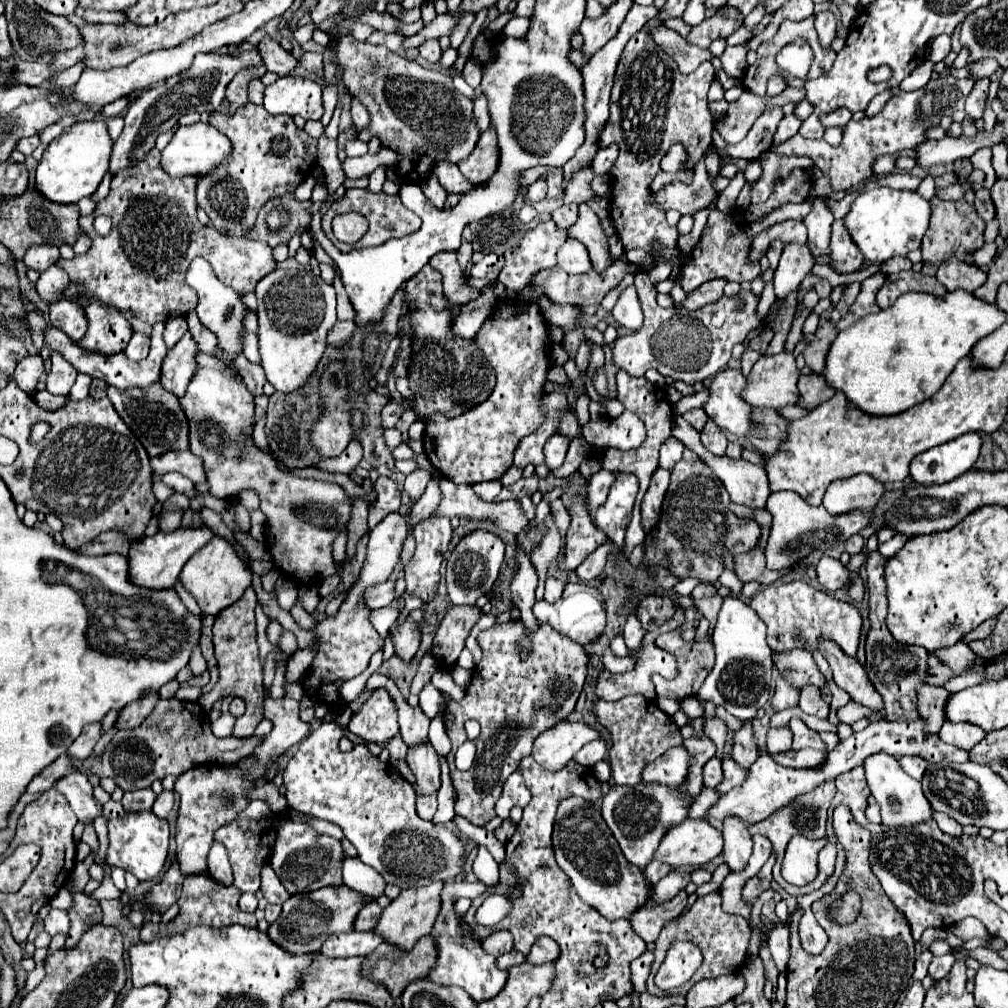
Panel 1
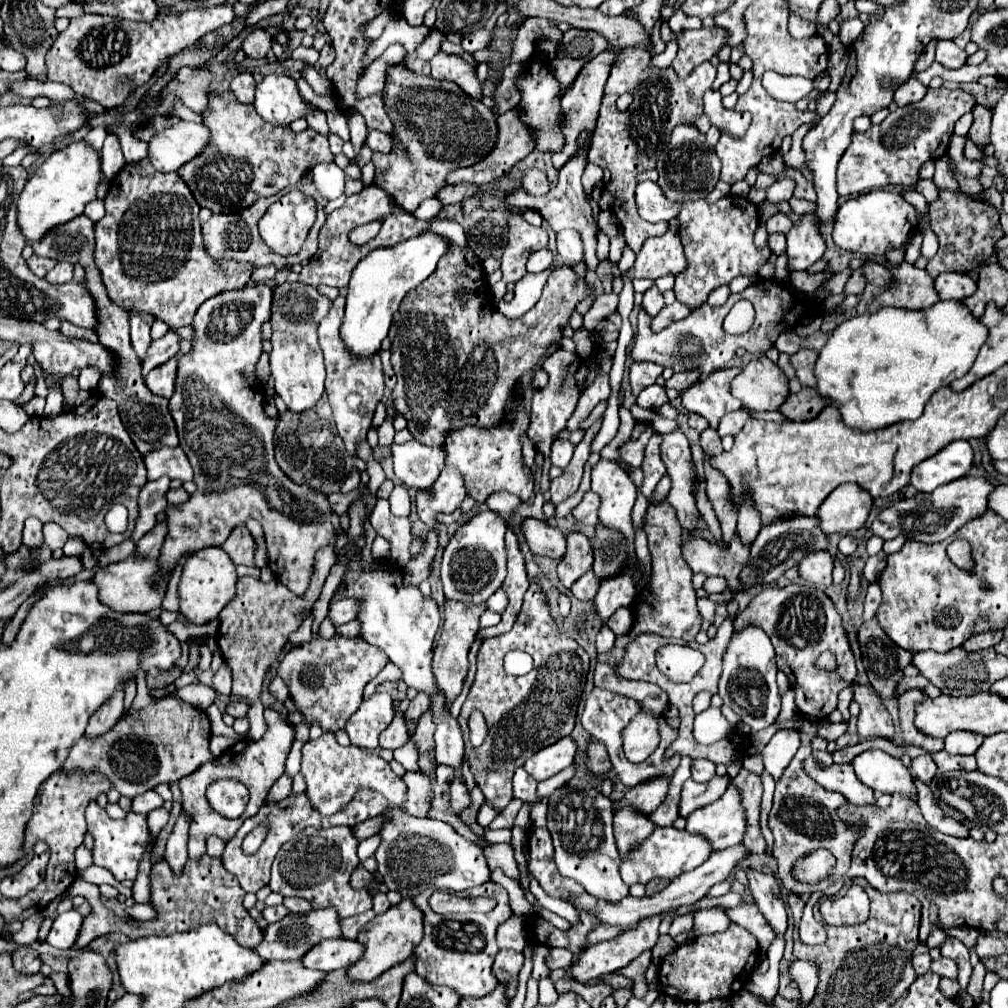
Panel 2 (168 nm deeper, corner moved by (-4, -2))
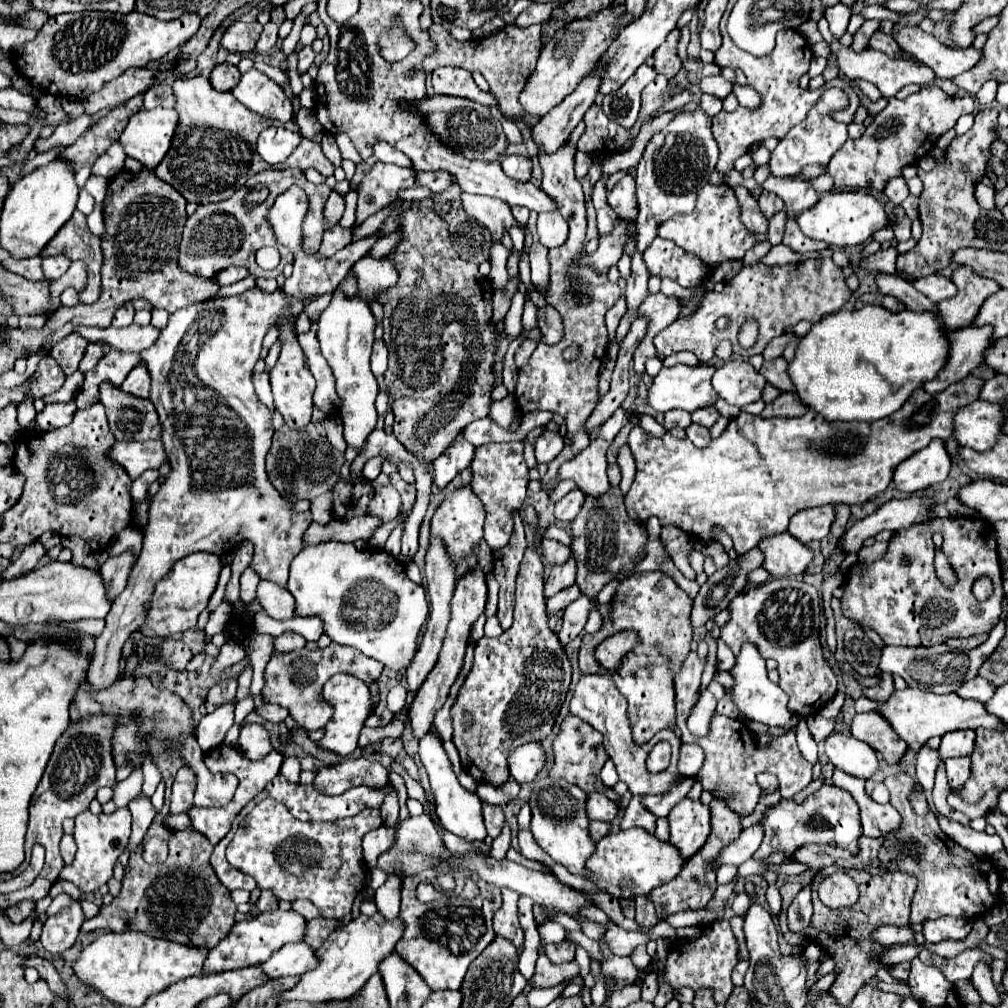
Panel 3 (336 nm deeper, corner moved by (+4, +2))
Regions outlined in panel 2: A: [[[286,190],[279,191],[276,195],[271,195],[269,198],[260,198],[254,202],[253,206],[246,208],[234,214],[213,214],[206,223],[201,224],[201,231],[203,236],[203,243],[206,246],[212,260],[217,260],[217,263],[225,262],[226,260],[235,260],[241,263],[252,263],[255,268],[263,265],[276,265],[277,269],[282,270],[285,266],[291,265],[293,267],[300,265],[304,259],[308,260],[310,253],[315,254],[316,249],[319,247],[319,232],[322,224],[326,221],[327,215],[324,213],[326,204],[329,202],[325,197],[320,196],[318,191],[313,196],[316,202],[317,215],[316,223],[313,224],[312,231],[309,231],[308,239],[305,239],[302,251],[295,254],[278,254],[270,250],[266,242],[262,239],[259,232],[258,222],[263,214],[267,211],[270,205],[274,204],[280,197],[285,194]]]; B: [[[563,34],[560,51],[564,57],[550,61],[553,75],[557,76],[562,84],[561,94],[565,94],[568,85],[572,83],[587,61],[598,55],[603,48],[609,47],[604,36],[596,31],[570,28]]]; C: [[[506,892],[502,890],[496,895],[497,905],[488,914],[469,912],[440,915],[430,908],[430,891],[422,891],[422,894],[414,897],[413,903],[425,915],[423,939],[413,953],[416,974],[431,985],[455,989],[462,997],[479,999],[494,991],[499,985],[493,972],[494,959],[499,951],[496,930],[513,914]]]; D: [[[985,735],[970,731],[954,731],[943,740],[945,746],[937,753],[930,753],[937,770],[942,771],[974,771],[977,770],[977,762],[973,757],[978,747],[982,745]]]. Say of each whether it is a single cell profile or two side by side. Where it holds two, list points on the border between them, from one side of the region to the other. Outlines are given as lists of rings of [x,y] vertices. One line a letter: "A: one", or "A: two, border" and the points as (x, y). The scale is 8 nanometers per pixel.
A: one
B: one
C: one
D: two, border (943, 749), (952, 754), (972, 755)

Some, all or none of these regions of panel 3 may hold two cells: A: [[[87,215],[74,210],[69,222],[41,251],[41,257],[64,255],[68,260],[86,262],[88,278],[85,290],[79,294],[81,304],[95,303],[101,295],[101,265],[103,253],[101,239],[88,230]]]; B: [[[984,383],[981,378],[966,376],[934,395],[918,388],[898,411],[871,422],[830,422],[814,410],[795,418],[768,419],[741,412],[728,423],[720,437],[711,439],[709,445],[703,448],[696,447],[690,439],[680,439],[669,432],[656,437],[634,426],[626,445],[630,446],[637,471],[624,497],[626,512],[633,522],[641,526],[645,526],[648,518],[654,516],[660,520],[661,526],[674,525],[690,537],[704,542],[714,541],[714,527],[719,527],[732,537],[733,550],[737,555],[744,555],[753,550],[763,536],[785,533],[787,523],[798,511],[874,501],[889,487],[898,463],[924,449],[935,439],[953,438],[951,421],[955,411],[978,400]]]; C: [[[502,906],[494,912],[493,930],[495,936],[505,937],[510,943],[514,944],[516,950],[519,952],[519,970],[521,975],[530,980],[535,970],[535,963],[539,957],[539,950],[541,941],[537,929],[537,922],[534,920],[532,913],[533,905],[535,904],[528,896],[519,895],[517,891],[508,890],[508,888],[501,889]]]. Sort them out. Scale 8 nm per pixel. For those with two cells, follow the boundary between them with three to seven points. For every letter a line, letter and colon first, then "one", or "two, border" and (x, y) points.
A: one
B: one
C: two, border (521, 895), (517, 901), (518, 920), (524, 936), (520, 952)

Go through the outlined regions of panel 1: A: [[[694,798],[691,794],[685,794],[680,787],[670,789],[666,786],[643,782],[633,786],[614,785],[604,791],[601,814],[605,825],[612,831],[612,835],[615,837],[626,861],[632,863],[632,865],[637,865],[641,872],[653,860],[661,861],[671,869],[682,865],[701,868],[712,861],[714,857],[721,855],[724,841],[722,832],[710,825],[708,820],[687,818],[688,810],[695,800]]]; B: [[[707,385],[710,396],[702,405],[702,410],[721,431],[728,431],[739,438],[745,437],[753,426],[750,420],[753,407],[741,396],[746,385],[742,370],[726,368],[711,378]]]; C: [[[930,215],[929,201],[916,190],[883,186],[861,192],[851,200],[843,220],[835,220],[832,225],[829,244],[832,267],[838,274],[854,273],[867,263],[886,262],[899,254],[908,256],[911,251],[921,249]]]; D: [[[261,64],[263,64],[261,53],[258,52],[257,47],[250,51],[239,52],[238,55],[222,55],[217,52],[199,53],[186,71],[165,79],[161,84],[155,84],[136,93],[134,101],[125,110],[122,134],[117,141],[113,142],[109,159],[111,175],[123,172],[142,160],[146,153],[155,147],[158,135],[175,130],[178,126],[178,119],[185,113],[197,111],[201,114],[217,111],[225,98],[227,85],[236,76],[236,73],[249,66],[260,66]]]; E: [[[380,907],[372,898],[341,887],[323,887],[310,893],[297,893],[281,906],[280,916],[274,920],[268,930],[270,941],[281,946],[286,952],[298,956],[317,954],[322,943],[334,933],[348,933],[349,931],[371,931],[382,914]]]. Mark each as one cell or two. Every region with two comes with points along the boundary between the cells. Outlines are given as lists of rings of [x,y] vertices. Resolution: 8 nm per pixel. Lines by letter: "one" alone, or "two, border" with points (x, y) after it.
A: two, border (687, 818), (675, 824), (660, 839), (657, 849), (652, 855), (653, 859)
B: one
C: two, border (843, 220), (842, 226), (866, 263)
D: one
E: two, border (373, 900), (369, 900), (357, 912), (353, 920), (353, 927), (355, 929)

